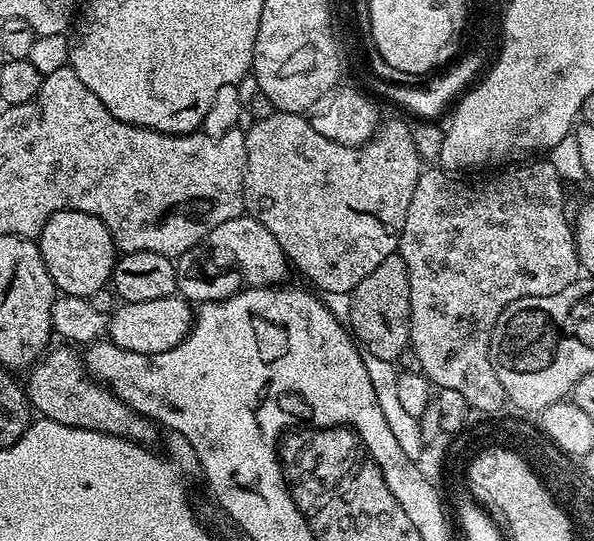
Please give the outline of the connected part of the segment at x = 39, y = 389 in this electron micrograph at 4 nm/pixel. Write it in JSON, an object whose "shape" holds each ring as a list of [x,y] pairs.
{"shape":[[[65,348],[69,350],[50,349],[40,361],[34,363],[28,371],[29,382],[27,381],[27,393],[29,404],[34,411],[42,418],[50,418],[64,426],[71,428],[83,428],[84,430],[98,430],[104,434],[114,434],[120,438],[126,438],[129,442],[139,442],[142,446],[149,448],[154,444],[157,438],[158,423],[152,418],[144,418],[139,412],[135,412],[119,396],[114,394],[108,386],[102,386],[96,378],[89,375],[85,369],[85,364],[80,353],[76,354],[76,349]]]}

